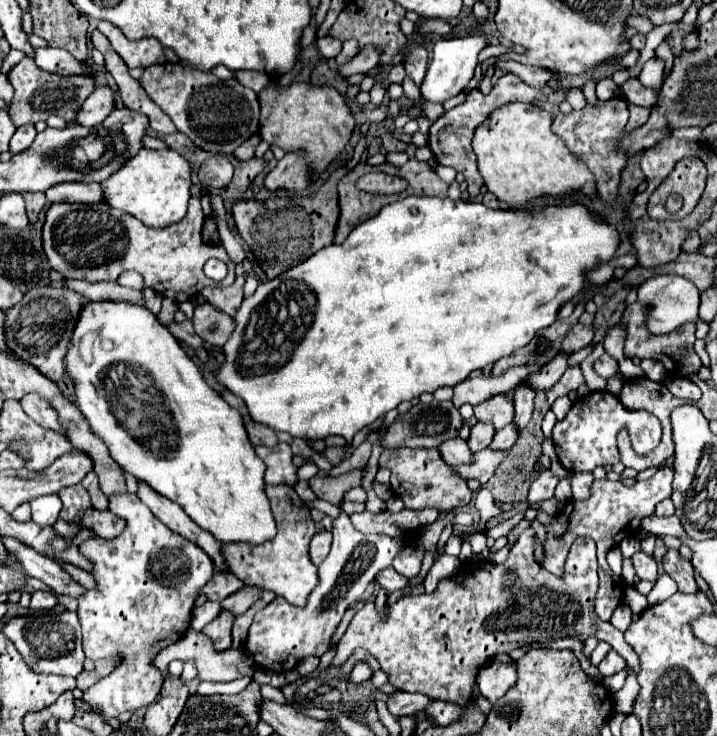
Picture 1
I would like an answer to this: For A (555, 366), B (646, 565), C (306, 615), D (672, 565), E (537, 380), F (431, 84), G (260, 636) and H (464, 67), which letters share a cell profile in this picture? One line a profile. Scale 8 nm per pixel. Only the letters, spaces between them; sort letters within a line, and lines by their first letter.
A E
B
C G
D
F H

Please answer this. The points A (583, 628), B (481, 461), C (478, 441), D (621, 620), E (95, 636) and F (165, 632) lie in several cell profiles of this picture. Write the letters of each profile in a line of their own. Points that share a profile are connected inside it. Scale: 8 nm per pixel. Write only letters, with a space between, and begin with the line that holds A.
A
B
C
D
E F

